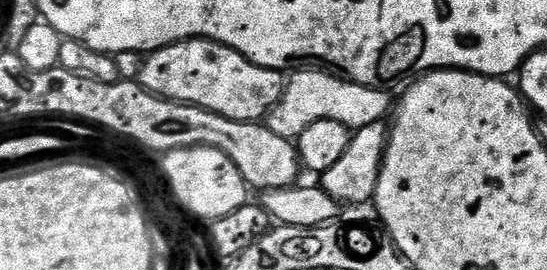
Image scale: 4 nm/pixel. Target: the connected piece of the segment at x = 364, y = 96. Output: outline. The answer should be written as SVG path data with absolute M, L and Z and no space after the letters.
M300 69L293 75L296 76L285 82L282 97L266 117L266 126L274 133L278 133L278 137L286 137L293 141L299 140L300 135L306 133L306 129L310 129L310 125L314 125L314 121L326 121L327 119L338 121L350 129L374 125L385 118L383 115L387 111L389 114L393 110L394 99L387 95L389 93L387 90L379 87L367 87L366 85L351 83L350 80L341 79L339 75L329 73L323 69Z

